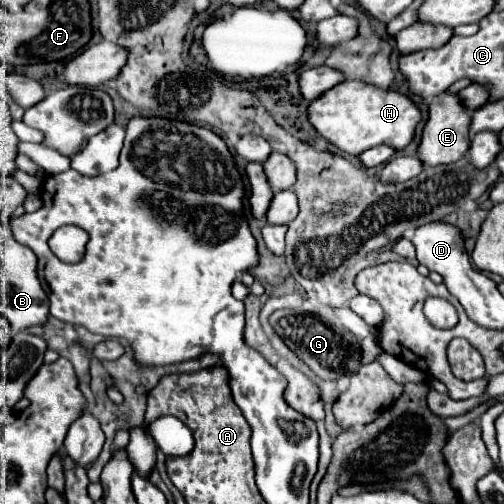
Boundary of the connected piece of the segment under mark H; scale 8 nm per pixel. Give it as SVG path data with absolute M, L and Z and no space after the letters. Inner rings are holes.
M343 81L309 105L309 119L321 137L345 153L359 155L375 145L393 145L397 151L405 149L413 141L421 109L405 93L381 89L365 81Z

